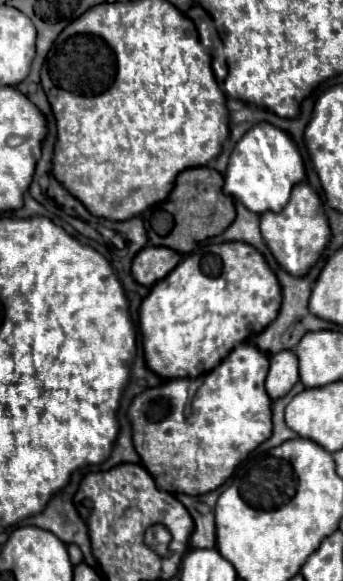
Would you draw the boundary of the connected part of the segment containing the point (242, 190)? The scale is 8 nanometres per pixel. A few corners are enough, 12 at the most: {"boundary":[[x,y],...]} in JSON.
{"boundary":[[268,121],[228,159],[224,193],[280,211],[304,181],[294,141]]}

